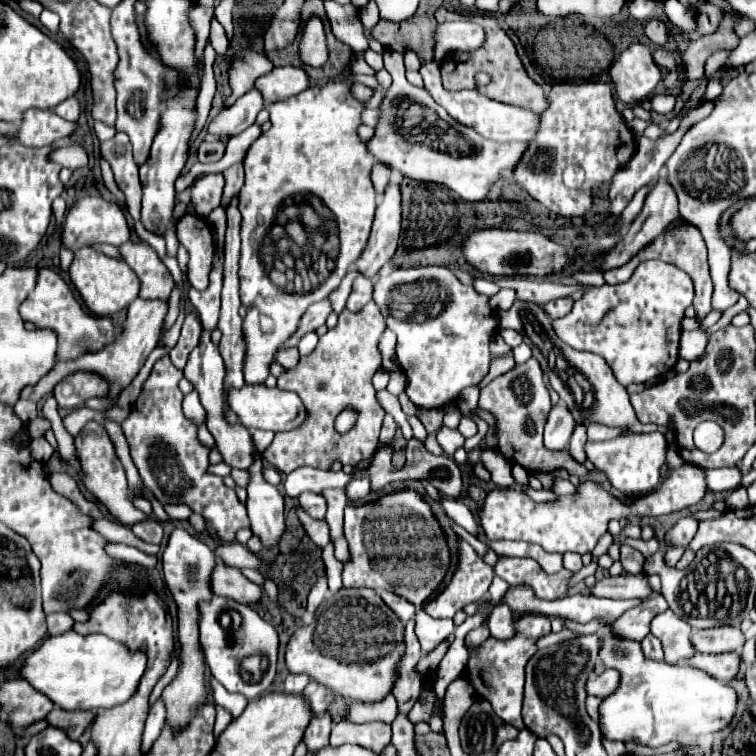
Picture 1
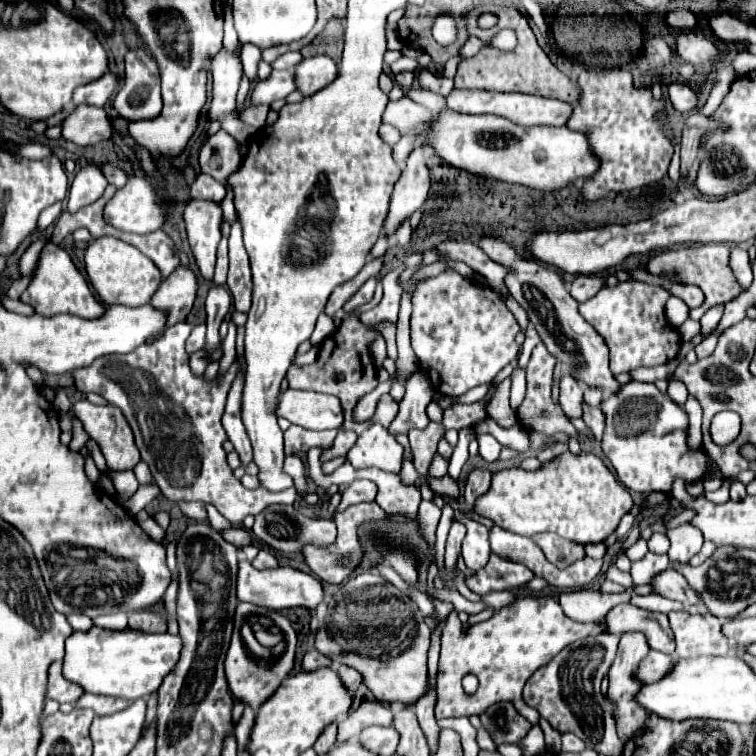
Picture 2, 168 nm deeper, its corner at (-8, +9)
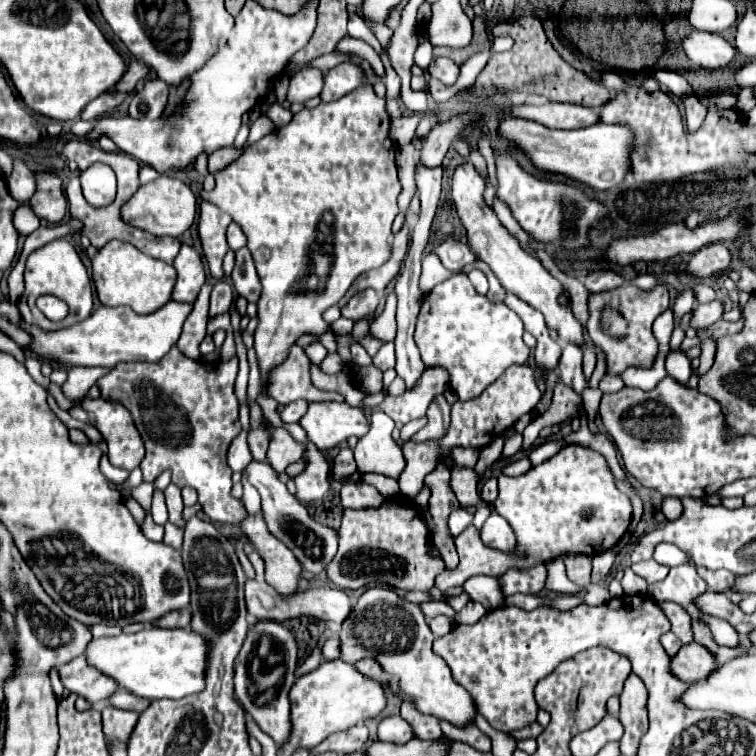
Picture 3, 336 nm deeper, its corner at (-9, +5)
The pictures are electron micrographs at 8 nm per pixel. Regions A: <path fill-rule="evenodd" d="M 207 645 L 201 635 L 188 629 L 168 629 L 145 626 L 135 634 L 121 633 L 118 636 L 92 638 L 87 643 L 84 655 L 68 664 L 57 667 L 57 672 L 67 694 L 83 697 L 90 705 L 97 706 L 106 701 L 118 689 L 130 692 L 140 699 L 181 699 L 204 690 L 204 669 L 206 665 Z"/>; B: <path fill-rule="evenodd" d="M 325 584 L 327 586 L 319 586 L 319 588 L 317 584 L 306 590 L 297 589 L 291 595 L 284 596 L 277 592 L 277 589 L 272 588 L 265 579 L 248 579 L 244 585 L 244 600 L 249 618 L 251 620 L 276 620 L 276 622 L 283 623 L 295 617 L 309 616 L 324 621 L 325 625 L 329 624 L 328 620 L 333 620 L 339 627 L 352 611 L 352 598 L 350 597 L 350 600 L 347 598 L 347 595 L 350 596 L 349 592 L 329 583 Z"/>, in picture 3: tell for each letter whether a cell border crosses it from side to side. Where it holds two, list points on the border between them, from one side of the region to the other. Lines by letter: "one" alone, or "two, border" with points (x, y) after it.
A: two, border (84, 654), (87, 664), (110, 678), (118, 688)
B: one

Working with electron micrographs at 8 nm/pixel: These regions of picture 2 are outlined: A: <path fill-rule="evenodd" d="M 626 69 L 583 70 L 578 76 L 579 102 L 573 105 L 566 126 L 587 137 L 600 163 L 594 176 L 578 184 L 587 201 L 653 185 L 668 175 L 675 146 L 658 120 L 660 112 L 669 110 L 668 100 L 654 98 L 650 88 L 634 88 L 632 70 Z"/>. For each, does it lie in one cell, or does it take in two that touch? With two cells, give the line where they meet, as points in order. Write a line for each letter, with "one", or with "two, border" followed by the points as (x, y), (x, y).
A: one

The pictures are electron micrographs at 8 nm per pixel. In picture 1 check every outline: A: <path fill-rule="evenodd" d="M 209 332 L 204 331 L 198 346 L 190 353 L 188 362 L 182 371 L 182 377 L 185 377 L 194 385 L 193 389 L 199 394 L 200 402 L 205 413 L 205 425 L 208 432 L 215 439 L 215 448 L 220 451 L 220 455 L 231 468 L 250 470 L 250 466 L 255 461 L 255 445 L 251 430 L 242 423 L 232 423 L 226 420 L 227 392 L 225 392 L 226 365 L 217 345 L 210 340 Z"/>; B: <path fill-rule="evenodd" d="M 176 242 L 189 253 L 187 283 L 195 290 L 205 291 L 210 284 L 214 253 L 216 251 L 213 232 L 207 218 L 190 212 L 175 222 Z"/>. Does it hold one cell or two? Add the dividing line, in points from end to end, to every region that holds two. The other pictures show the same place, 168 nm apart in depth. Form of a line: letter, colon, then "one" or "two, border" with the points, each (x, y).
A: one
B: one

